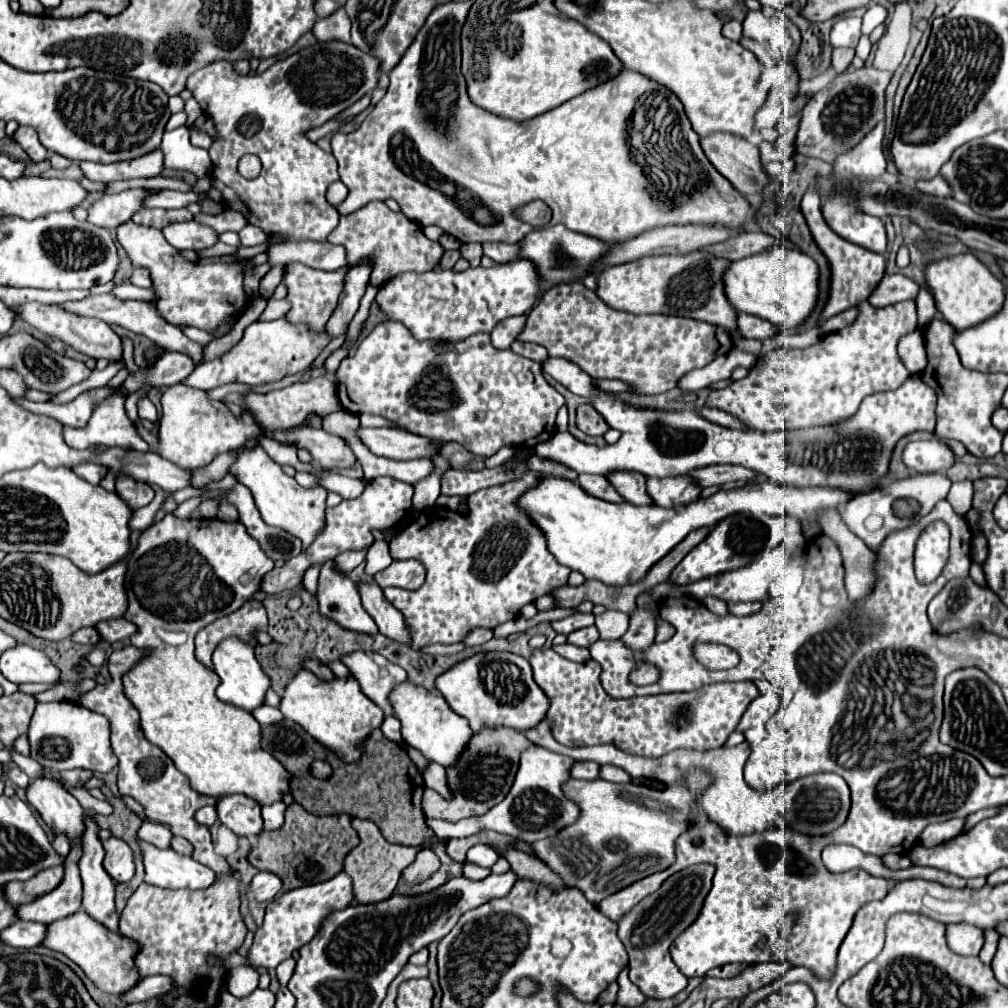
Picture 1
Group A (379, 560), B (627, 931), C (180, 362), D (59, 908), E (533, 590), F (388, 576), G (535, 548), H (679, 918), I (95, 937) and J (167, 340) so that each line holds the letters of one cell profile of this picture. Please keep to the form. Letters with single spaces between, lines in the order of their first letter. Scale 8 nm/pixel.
A
B H
C
D
E G
F
I
J

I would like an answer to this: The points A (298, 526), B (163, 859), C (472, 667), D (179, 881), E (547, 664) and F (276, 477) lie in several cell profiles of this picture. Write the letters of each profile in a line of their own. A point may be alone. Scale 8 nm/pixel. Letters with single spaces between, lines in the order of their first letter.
A F
B D
C
E

